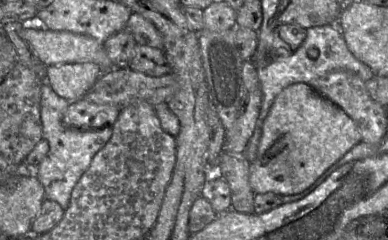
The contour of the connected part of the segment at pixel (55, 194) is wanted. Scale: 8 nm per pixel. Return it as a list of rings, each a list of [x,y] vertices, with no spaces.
[[[43,83],[40,100],[42,138],[48,141],[49,151],[34,172],[43,185],[45,198],[59,203],[64,211],[69,206],[74,186],[90,166],[95,154],[109,141],[113,132],[112,126],[100,130],[78,130],[66,127],[63,116],[70,103],[60,97],[47,83]]]

